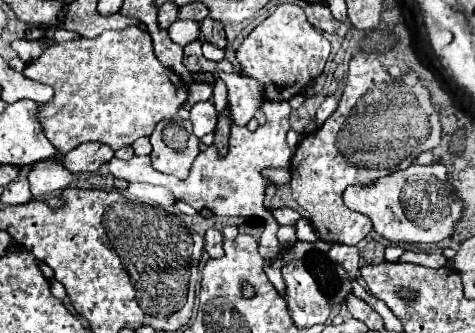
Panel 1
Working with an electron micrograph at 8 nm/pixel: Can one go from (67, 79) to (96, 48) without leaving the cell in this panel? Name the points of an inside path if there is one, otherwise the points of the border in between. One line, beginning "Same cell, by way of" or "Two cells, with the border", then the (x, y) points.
Same cell, by way of (89, 70)

